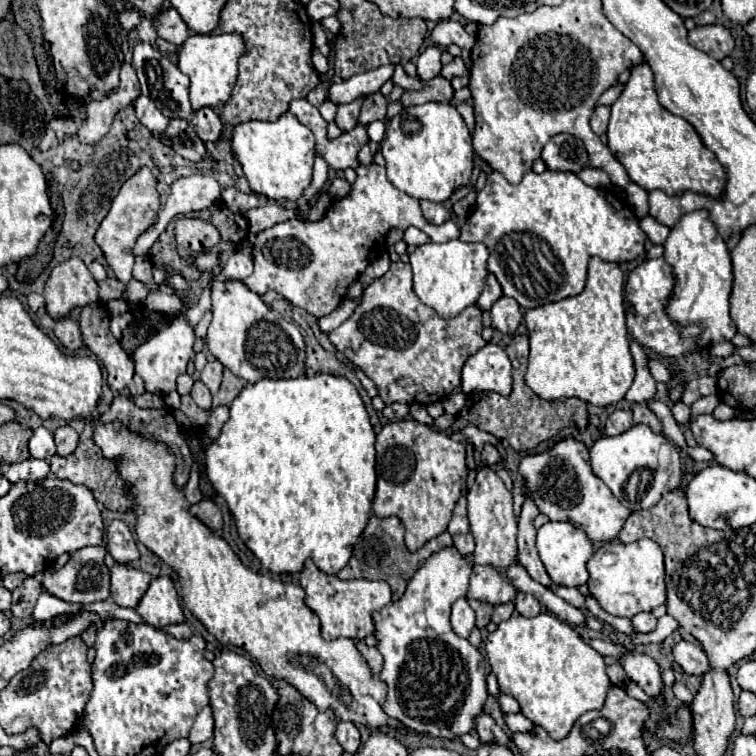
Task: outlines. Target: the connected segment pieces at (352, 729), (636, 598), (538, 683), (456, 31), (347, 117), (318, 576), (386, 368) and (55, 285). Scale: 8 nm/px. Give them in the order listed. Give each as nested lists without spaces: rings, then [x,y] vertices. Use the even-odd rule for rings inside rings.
[[[341,720],[341,722],[337,724],[335,738],[337,738],[339,744],[343,746],[343,750],[345,750],[345,752],[351,752],[351,754],[355,754],[357,748],[359,748],[359,744],[361,744],[361,740],[359,740],[359,730],[357,730],[357,726],[355,726],[353,722],[343,722],[343,720]]]
[[[651,538],[623,544],[621,540],[605,542],[587,562],[589,590],[601,608],[615,616],[633,618],[639,612],[651,612],[665,604],[665,566],[663,552]]]
[[[541,612],[535,618],[513,614],[489,634],[485,648],[501,692],[507,696],[511,692],[521,704],[523,716],[543,726],[553,740],[565,738],[581,714],[599,710],[611,686],[603,656],[573,626],[549,612]]]
[[[445,20],[445,22],[439,22],[433,28],[431,40],[437,46],[443,46],[443,48],[449,48],[451,44],[457,44],[457,46],[461,46],[461,49],[470,51],[476,42],[476,36],[468,34],[458,22]]]
[[[363,98],[351,102],[351,104],[343,104],[343,106],[337,106],[337,116],[335,116],[335,124],[343,130],[343,132],[349,132],[353,130],[357,124],[359,124],[359,108],[361,108],[361,102]]]
[[[311,560],[303,564],[303,570],[297,574],[297,582],[305,590],[305,604],[321,620],[321,634],[325,640],[335,640],[341,636],[361,640],[373,634],[371,612],[391,602],[391,588],[385,580],[339,580],[337,576],[323,574]]]
[[[393,262],[389,272],[369,284],[363,292],[363,300],[357,306],[357,310],[333,332],[329,332],[331,344],[343,352],[357,368],[369,376],[375,386],[379,388],[381,400],[389,406],[393,402],[407,402],[407,404],[423,404],[429,406],[433,402],[443,402],[457,386],[461,386],[461,368],[467,362],[469,356],[473,356],[479,348],[483,348],[487,342],[481,336],[483,324],[481,324],[481,310],[477,306],[465,308],[459,316],[443,320],[437,316],[433,308],[427,308],[413,292],[411,282],[411,266],[405,262]],[[409,378],[411,384],[401,386],[397,380]]]
[[[79,258],[57,264],[45,282],[45,308],[51,318],[67,316],[73,308],[97,300],[97,282]]]

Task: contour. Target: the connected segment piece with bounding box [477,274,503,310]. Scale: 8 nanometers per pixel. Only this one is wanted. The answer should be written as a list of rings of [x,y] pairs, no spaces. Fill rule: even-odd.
[[[489,274],[487,282],[485,282],[485,288],[483,288],[483,292],[481,292],[479,300],[477,300],[477,306],[481,310],[489,310],[501,296],[503,296],[503,292],[501,292],[501,286],[499,286],[497,278],[493,274]]]

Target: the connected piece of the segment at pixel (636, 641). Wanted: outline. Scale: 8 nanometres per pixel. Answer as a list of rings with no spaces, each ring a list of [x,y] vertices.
[[[661,616],[659,622],[657,622],[657,628],[653,632],[648,634],[635,633],[631,635],[631,640],[634,645],[648,644],[648,643],[659,643],[663,642],[673,630],[677,630],[679,624],[671,618],[671,616]]]

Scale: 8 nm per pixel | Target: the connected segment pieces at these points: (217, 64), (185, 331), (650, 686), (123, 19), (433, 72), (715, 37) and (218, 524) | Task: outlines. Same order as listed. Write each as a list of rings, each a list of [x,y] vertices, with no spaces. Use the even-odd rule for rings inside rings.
[[[191,34],[179,50],[179,70],[191,80],[191,108],[197,112],[205,106],[223,106],[231,96],[231,86],[237,80],[237,60],[243,54],[243,40],[239,34],[195,36]]]
[[[183,306],[181,312],[175,314],[173,320],[171,320],[167,326],[163,326],[155,336],[151,336],[147,342],[143,342],[141,346],[137,346],[135,352],[133,352],[135,374],[139,374],[139,376],[143,378],[143,382],[145,382],[145,390],[151,392],[151,394],[167,396],[169,392],[173,392],[173,390],[175,390],[175,380],[177,380],[177,376],[179,376],[179,374],[185,374],[187,362],[193,360],[193,356],[195,356],[195,352],[193,352],[193,344],[195,344],[195,328],[193,328],[193,326],[187,322],[187,318],[185,318],[187,310],[189,310],[189,306]]]
[[[629,652],[629,656],[621,658],[619,662],[625,668],[627,676],[633,682],[637,682],[651,700],[655,700],[655,702],[663,700],[663,686],[665,684],[661,678],[661,668],[651,656],[641,654],[641,652]]]
[[[135,8],[125,10],[125,12],[119,14],[119,22],[121,22],[121,26],[123,26],[125,30],[131,30],[131,28],[139,26],[139,22],[141,22],[141,14],[139,14]]]
[[[427,48],[417,60],[417,76],[421,80],[433,80],[439,74],[439,56],[437,48]]]
[[[719,24],[693,28],[689,32],[689,44],[693,44],[695,48],[711,54],[717,60],[727,58],[733,52],[733,48],[735,48],[735,40],[729,34],[729,30],[719,26]]]
[[[203,498],[201,502],[193,504],[191,506],[191,514],[195,514],[203,524],[207,524],[213,532],[221,534],[221,528],[223,528],[223,516],[221,516],[221,510],[217,508],[217,504],[209,498]]]

